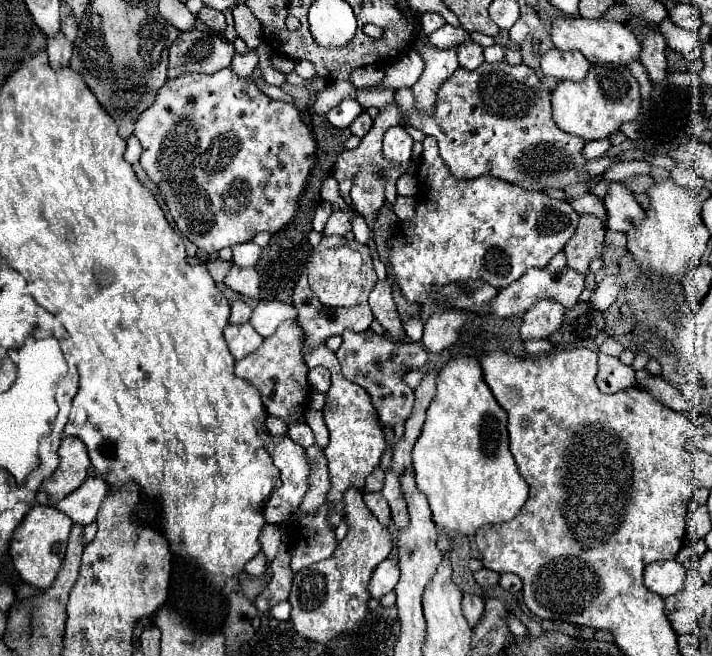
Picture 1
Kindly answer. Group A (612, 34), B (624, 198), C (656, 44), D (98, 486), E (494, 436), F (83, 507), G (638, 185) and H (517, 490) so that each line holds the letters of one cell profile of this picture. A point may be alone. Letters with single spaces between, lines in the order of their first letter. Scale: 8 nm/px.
A
B
C
D F
E H
G

